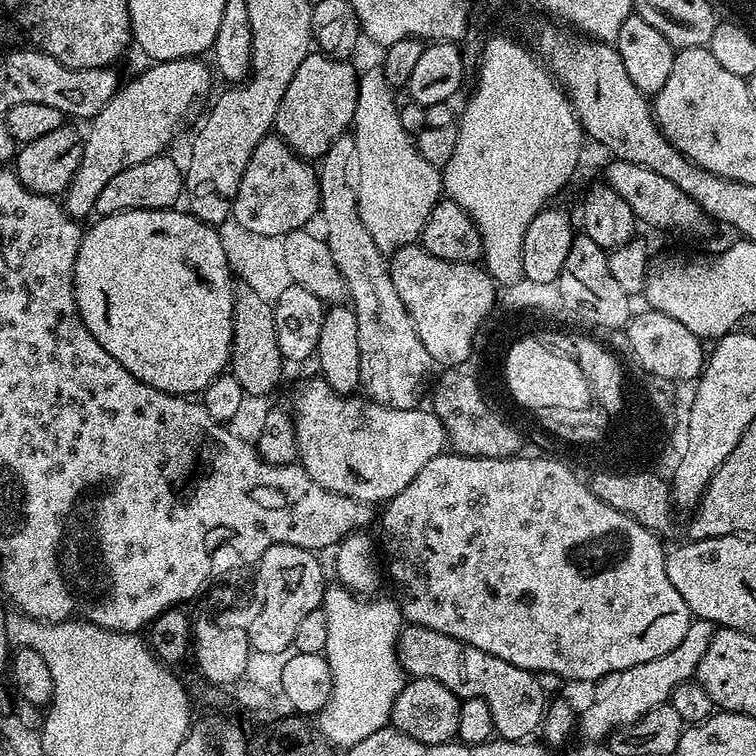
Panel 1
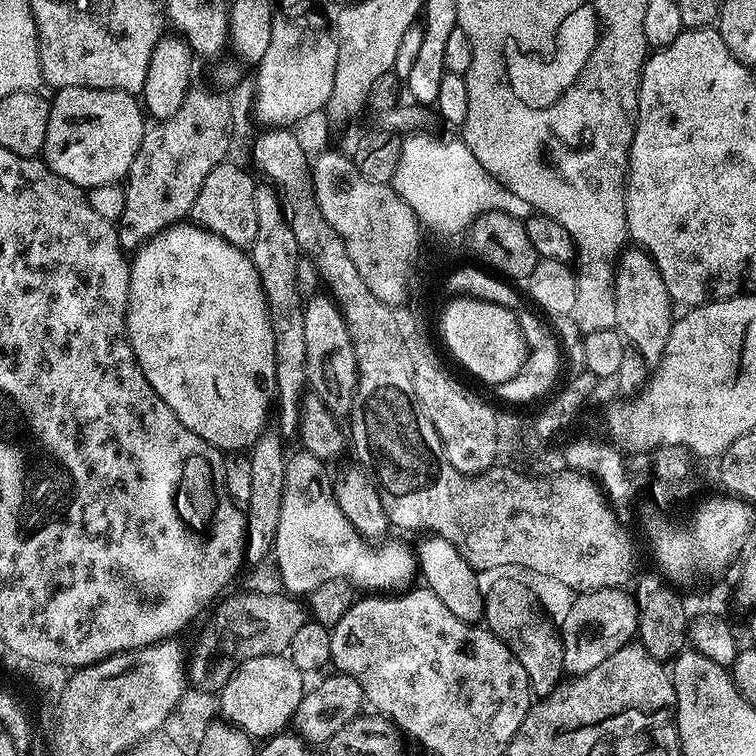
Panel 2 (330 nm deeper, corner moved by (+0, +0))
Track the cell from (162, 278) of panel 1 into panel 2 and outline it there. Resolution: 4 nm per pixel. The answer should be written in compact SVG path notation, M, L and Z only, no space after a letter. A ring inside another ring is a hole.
M179 222L163 228L156 236L149 236L139 248L135 249L128 266L128 312L124 315L124 328L128 331L128 344L134 350L134 358L146 374L146 382L174 410L178 422L186 426L186 430L194 430L198 438L210 442L215 448L224 452L239 452L251 449L255 440L260 437L267 423L266 412L271 407L276 391L276 359L274 358L274 330L270 330L268 303L262 290L262 282L258 278L258 270L254 266L251 255L243 248L236 248L226 242L218 234L209 232L195 222Z

